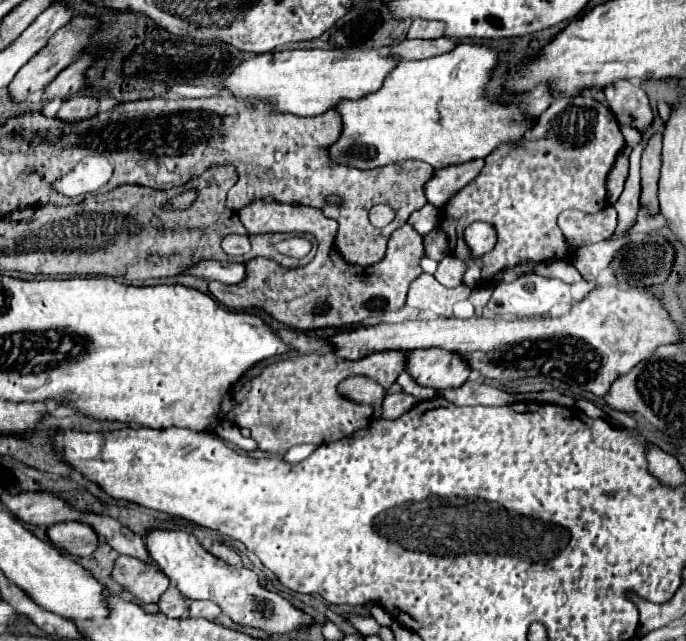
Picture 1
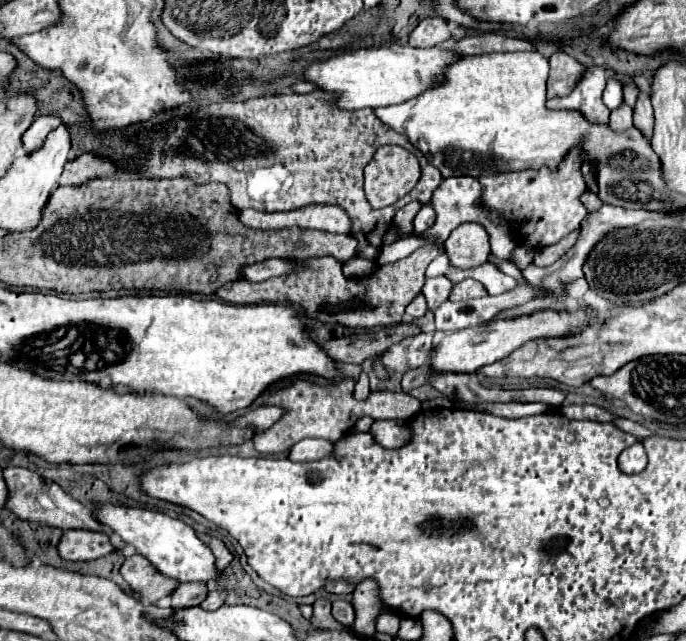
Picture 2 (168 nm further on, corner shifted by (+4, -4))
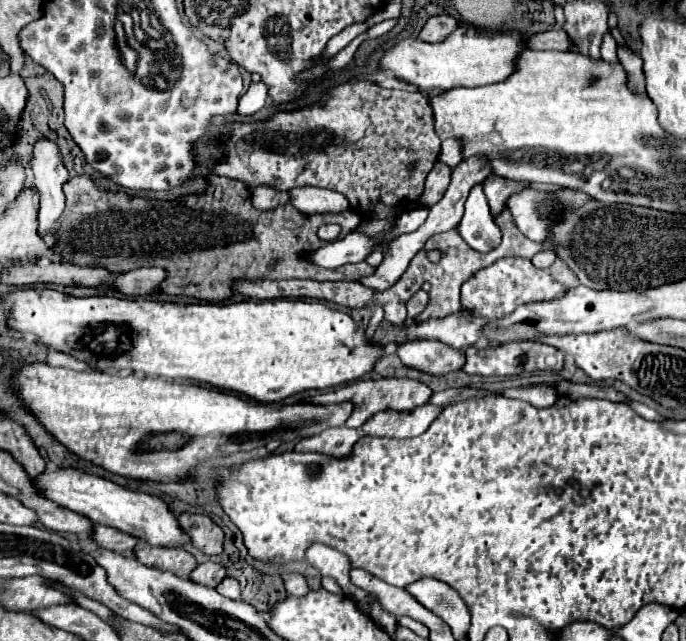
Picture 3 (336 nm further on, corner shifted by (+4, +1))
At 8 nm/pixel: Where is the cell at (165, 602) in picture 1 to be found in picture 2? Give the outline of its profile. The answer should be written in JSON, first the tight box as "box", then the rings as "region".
{"box":[171,583,209,609],"region":[[[181,583],[173,593],[171,593],[171,607],[173,609],[185,609],[185,607],[195,607],[201,605],[201,601],[207,597],[209,587],[199,585],[199,583]]]}

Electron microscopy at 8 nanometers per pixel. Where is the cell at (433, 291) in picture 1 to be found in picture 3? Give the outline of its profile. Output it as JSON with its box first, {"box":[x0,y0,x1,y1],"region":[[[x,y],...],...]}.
{"box":[407,290,427,320],"region":[[[423,290],[415,292],[411,296],[411,300],[407,302],[407,320],[413,320],[417,314],[421,314],[425,304],[427,304],[427,292],[423,292]]]}

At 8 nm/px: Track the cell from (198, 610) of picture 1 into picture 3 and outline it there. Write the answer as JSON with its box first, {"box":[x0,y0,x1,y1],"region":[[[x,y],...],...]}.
{"box":[217,576,239,600],"region":[[[225,576],[225,578],[219,582],[217,592],[219,592],[219,594],[223,594],[223,596],[227,596],[227,598],[237,600],[237,598],[239,598],[239,582],[237,582],[235,578]]]}

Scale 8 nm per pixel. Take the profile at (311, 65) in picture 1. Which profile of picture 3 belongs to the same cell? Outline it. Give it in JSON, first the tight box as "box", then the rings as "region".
{"box":[379,24,525,94],"region":[[[469,24],[457,26],[443,42],[429,44],[421,40],[401,40],[383,52],[379,62],[381,72],[391,72],[405,84],[413,84],[427,94],[433,88],[451,90],[457,86],[483,86],[505,80],[513,72],[515,56],[525,48],[523,36],[505,36],[499,32],[477,30]]]}

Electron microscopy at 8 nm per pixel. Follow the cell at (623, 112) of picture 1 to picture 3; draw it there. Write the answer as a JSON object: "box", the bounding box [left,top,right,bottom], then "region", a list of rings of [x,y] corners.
{"box":[601,32,619,64],"region":[[[609,32],[605,34],[603,46],[601,46],[601,58],[607,60],[609,64],[619,64],[619,58],[617,58],[617,42],[615,42],[615,38]]]}

